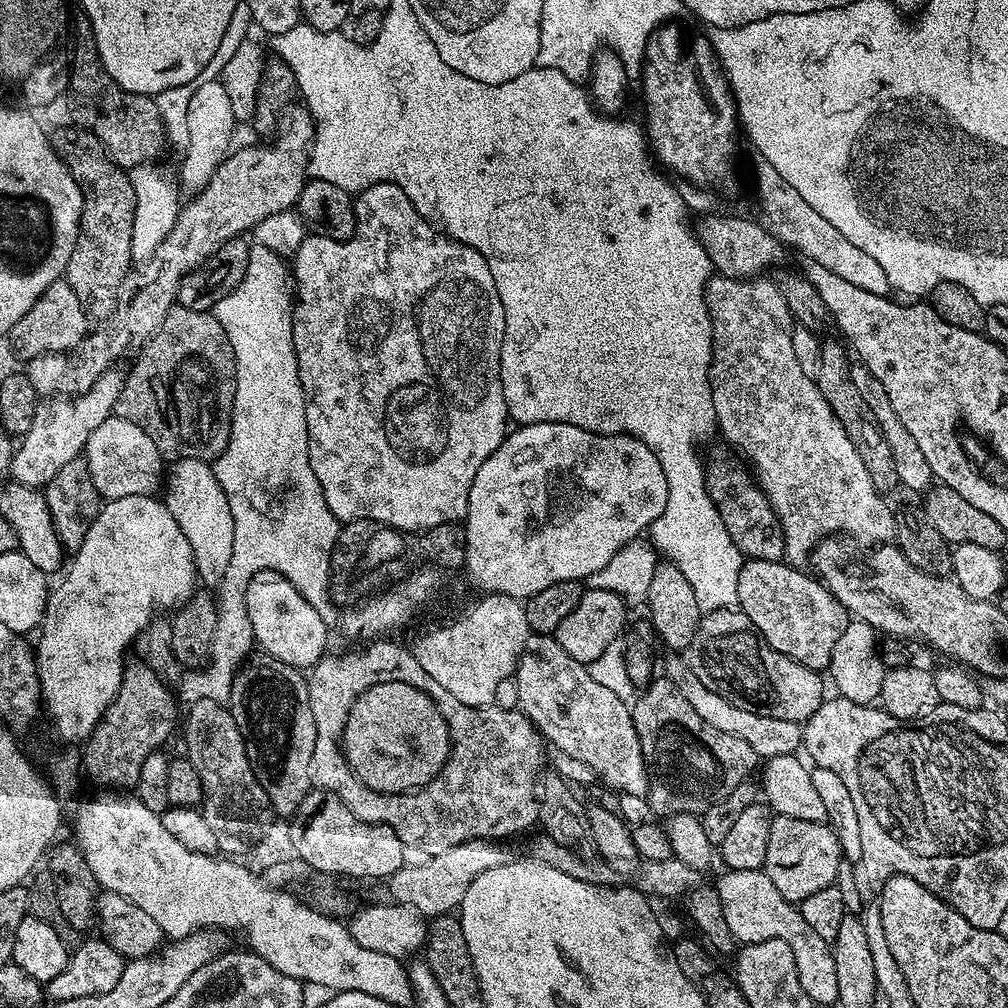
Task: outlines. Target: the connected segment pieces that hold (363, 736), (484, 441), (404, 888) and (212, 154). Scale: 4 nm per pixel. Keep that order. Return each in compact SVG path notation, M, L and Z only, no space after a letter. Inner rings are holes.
M382 682L356 697L346 718L342 751L352 772L374 792L414 792L424 788L452 755L446 718L422 690L406 682Z
M372 184L355 197L354 203L356 232L350 239L331 240L328 236L308 234L294 257L292 333L300 385L304 391L310 466L314 466L314 478L318 478L318 486L322 486L326 506L330 506L337 520L377 520L405 534L423 534L429 528L455 524L467 517L474 477L482 462L498 450L509 431L510 417L500 377L506 314L502 298L498 298L498 288L494 286L494 274L490 274L490 266L483 254L458 240L448 239L419 216L397 184Z
M492 838L462 842L462 846L450 846L450 850L442 850L442 854L430 856L429 861L421 867L402 867L393 876L387 877L387 899L410 906L425 918L455 913L470 882L474 882L478 874L486 874L486 870L494 870L494 866L508 863L510 853L500 844L503 843Z
M219 79L206 82L192 95L187 111L187 129L189 144L183 149L180 166L178 191L183 199L189 200L201 193L213 177L214 170L231 151L232 132L237 125L230 97Z

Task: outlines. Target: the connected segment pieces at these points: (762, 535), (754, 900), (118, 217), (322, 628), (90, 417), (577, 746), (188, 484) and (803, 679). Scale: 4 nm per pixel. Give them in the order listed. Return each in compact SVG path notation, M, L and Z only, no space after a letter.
M716 464L713 468L711 465L706 472L710 498L722 514L726 531L744 558L783 561L786 556L784 529L781 528L779 518L774 514L770 502L760 491L755 479L745 469L744 472L732 464Z
M728 870L720 881L715 881L718 898L722 898L722 911L730 934L741 945L757 944L767 940L785 940L794 950L798 963L798 982L811 998L813 1005L833 1004L838 1001L838 978L834 971L834 954L829 940L822 938L802 918L799 907L793 901L778 894L778 886L770 882L763 870Z
M79 126L71 127L60 128L50 136L52 149L70 170L74 182L78 182L84 199L78 242L74 254L70 254L63 279L84 305L104 318L109 315L110 301L134 264L130 250L130 238L134 238L134 186L128 172L109 158L94 134Z
M259 571L247 584L244 591L247 616L250 618L251 630L255 643L268 652L271 659L301 670L311 669L327 651L328 630L321 614L315 609L315 603L308 601L284 575L277 571Z
M116 371L102 373L88 392L81 392L75 398L52 398L37 407L30 430L24 433L13 454L10 476L15 483L43 489L44 485L50 482L50 478L54 478L54 474L58 474L58 470L66 466L66 462L77 459L83 453L90 434L94 434L94 430L98 430L98 426L102 426L102 422L106 422L106 418L113 415L125 378L123 371Z
M532 634L525 642L524 652L514 673L516 700L519 711L532 722L533 728L549 745L553 744L560 752L565 752L580 764L589 764L612 788L621 788L628 796L647 797L650 783L650 765L644 759L638 730L632 721L631 707L606 686L590 678L587 667L580 664L557 642L555 635L537 636Z
M200 459L173 461L166 472L164 501L190 542L199 581L205 589L217 589L234 550L234 520L215 469L207 461Z
M735 607L715 609L701 615L692 644L686 649L686 659L692 673L704 686L714 690L722 698L734 702L734 706L746 705L754 714L806 722L826 699L824 680L820 677L823 675L817 669L802 666L802 662L794 662L794 658L774 650L774 646L764 641L764 637L750 622L750 618L746 618L746 614Z

